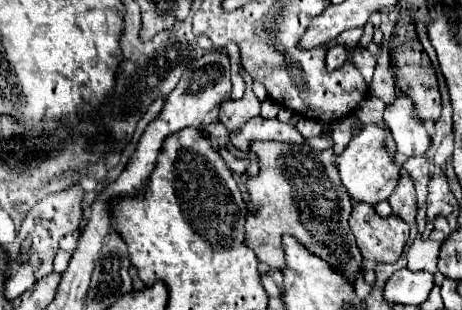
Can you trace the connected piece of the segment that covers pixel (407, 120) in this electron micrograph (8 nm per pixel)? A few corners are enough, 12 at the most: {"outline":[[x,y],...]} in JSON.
{"outline":[[408,97],[386,109],[398,151],[426,155],[430,137]]}

